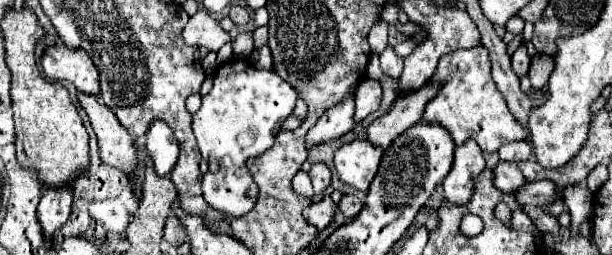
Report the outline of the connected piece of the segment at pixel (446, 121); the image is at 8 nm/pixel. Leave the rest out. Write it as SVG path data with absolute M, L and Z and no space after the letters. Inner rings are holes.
M480 45L474 49L458 49L450 55L442 55L430 83L438 85L438 93L426 103L422 123L442 125L452 135L456 145L462 145L466 139L474 139L482 151L494 153L510 141L526 139L526 129L518 127L514 115L492 81L490 55L486 47Z

